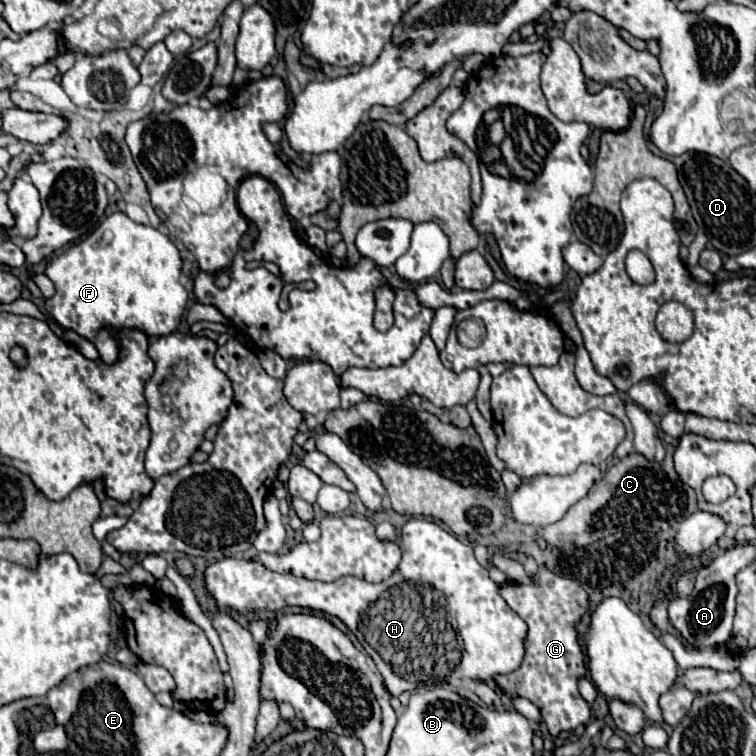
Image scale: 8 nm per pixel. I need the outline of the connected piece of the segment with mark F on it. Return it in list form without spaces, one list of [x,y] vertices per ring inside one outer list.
[[[119,211],[109,215],[87,239],[71,245],[59,257],[51,259],[45,267],[45,275],[55,285],[55,295],[45,299],[45,309],[61,327],[73,329],[93,341],[101,359],[109,365],[115,363],[119,355],[119,342],[112,336],[111,327],[137,327],[147,335],[167,335],[179,327],[187,307],[187,291],[179,283],[181,257],[175,241],[153,227],[133,223]]]

